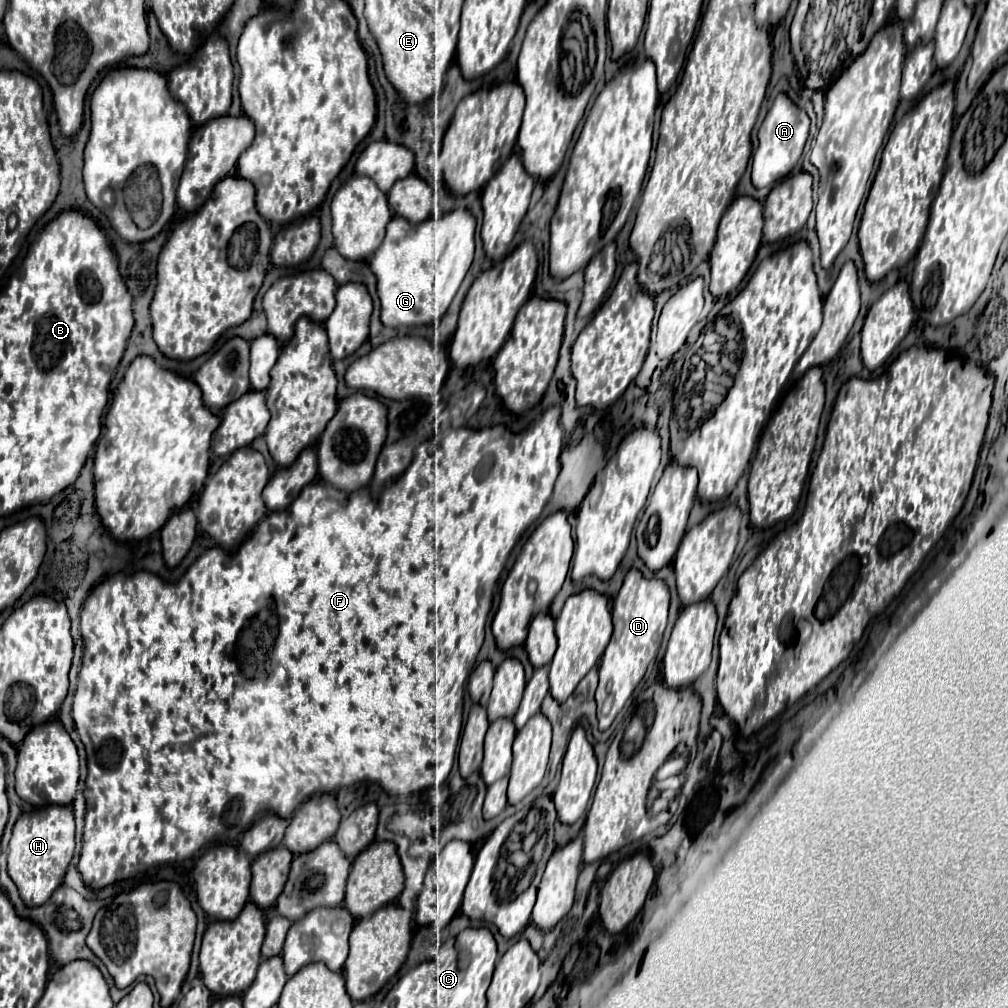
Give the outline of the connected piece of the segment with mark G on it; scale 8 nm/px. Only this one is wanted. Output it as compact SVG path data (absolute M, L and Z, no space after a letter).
M455 209L445 215L433 215L419 225L411 225L403 217L393 217L387 225L383 245L369 261L371 273L377 279L377 295L381 299L381 323L393 329L439 323L471 267L473 255L475 255L475 217L467 209Z

